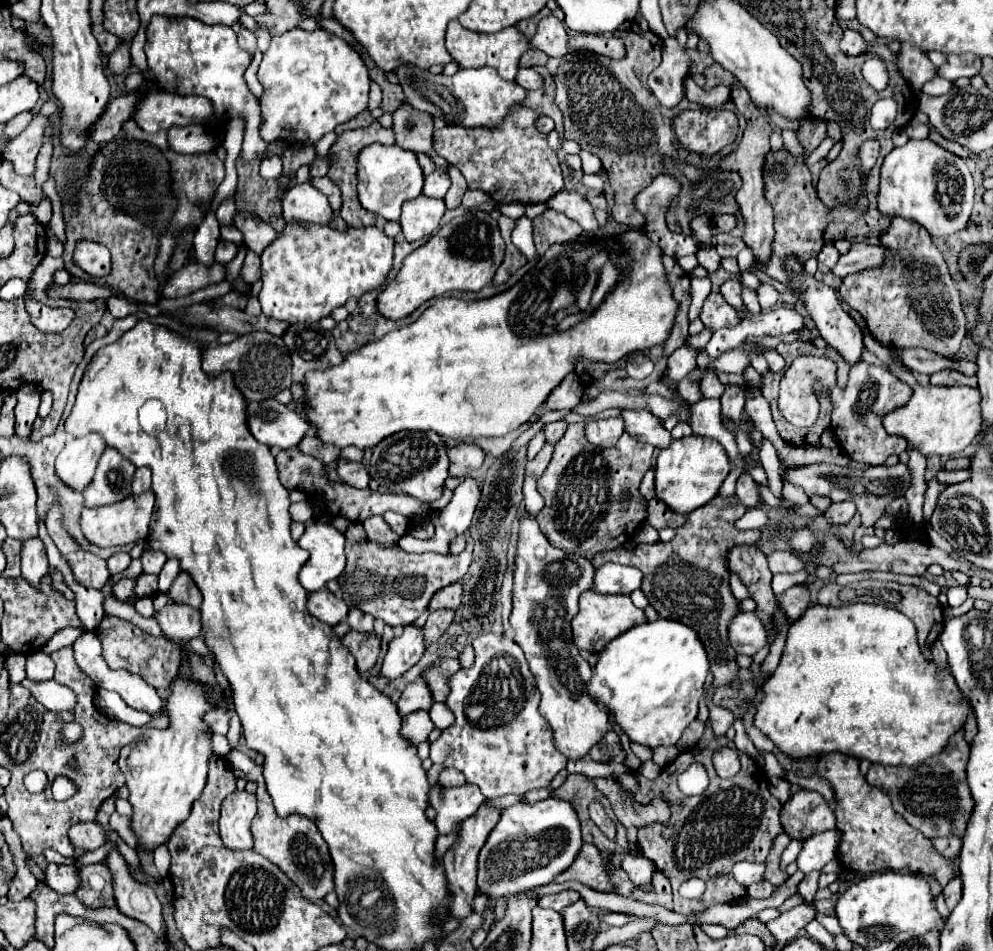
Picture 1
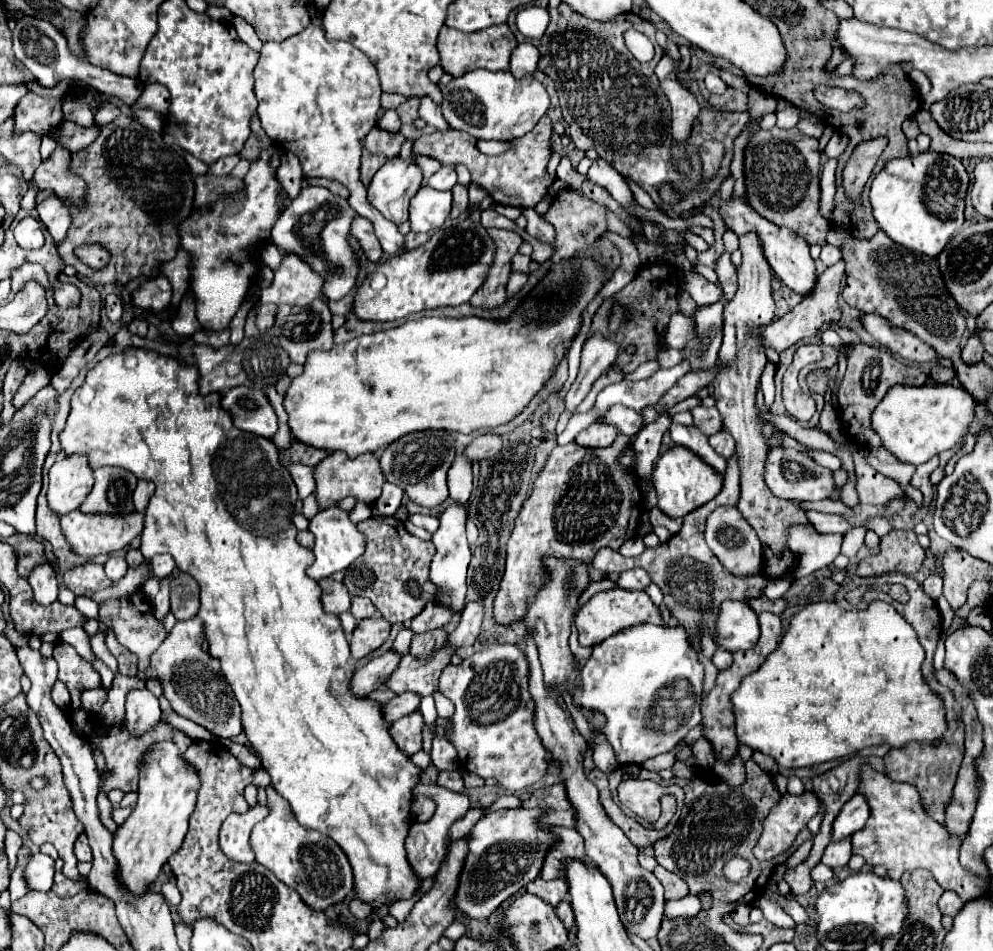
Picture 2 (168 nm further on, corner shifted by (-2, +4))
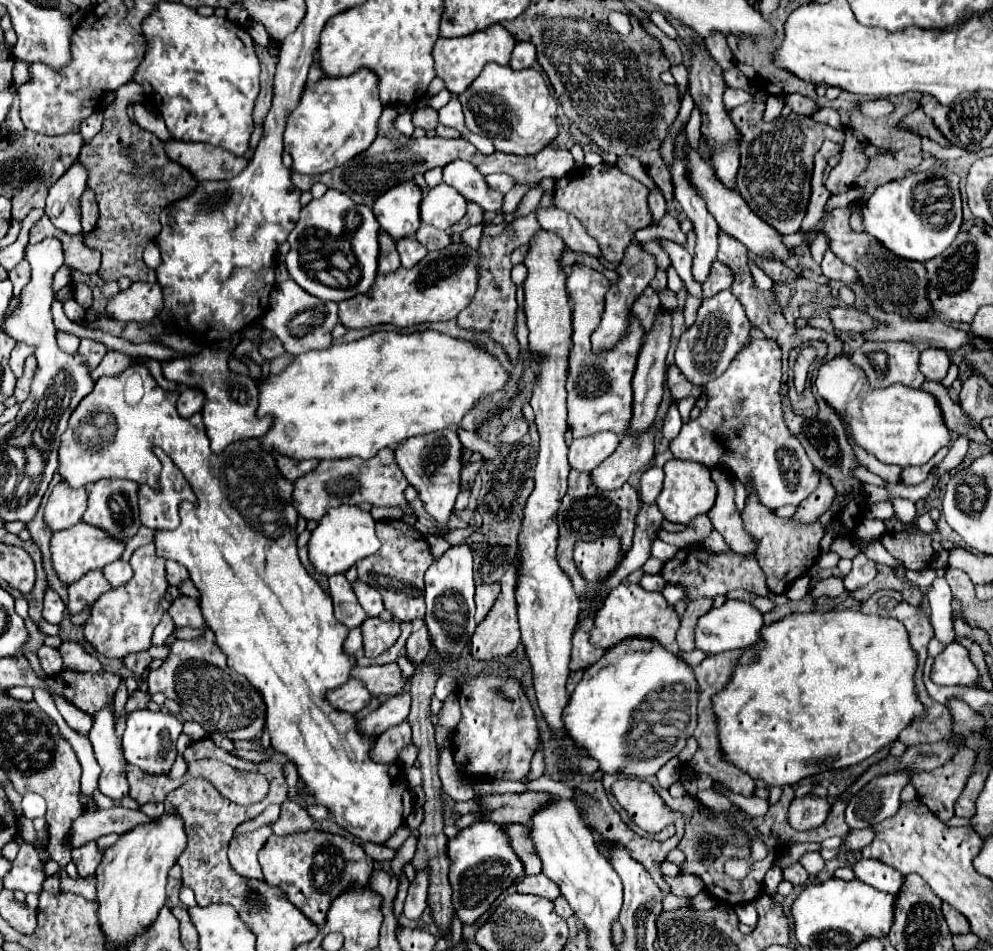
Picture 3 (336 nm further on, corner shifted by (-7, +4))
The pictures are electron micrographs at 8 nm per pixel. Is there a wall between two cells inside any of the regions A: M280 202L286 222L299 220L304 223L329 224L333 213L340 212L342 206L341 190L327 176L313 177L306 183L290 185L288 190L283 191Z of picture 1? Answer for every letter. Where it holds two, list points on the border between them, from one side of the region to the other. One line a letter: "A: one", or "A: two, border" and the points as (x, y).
A: two, border (311, 180), (311, 183), (327, 199), (333, 212)

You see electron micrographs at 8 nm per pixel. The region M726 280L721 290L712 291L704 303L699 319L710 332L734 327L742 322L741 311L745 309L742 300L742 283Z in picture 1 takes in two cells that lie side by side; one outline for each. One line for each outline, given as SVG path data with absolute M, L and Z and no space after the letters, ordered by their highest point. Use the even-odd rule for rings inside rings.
M726 280L721 285L719 293L721 293L728 304L741 313L745 309L745 304L742 300L742 283L740 282L738 280Z
M712 291L704 303L699 317L710 332L734 327L742 322L741 314L718 291Z

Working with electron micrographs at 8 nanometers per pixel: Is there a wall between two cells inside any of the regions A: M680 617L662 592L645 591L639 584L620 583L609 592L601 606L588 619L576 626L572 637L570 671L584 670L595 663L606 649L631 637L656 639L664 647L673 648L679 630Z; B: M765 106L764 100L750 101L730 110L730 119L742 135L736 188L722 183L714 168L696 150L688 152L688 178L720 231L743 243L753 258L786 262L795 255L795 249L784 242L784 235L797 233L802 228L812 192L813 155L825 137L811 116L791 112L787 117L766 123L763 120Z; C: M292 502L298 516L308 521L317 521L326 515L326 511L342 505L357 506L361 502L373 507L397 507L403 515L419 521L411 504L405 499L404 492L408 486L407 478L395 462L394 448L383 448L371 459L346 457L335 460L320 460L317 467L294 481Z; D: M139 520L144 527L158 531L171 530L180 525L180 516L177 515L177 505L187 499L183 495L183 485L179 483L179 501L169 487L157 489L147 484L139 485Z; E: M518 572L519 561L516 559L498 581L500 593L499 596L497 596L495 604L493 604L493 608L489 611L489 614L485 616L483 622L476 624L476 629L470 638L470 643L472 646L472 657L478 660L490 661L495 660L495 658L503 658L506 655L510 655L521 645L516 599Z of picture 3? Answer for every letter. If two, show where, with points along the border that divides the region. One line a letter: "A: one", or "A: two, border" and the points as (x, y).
A: two, border (593, 613), (588, 640), (604, 650)
B: two, border (735, 188), (746, 204), (757, 215), (783, 235)
C: one
D: one
E: one

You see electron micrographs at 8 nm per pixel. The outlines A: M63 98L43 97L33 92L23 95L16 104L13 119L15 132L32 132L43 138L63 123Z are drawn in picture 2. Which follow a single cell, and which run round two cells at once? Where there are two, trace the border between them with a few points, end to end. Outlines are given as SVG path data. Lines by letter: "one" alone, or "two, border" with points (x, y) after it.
A: one

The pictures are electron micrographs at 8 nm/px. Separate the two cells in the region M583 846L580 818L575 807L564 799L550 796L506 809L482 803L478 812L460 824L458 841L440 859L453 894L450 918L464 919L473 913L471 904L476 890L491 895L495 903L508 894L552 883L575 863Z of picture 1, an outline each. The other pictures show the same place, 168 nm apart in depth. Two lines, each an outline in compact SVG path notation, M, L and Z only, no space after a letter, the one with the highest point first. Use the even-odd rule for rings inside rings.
M550 796L534 803L508 806L480 850L478 890L491 895L495 903L508 894L548 885L575 863L583 846L580 818L568 801Z
M484 802L478 808L478 812L467 817L462 824L460 824L460 832L458 841L455 846L451 847L451 850L446 851L440 861L445 868L445 875L448 878L448 888L452 891L453 898L452 903L449 904L450 918L464 919L468 915L472 914L471 904L473 895L476 894L477 876L478 876L478 858L480 850L484 848L484 844L492 832L492 829L496 827L496 824L501 819L503 809L489 805Z

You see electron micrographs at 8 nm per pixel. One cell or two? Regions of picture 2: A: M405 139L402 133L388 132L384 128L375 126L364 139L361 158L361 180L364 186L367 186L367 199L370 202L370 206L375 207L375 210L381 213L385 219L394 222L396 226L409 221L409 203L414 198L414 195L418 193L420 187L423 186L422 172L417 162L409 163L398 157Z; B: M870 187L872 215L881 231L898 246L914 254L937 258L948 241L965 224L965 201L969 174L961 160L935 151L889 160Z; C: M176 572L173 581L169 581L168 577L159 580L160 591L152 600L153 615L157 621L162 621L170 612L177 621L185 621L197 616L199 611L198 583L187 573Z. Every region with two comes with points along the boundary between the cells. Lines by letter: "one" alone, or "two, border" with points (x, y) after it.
A: two, border (397, 157), (390, 158), (371, 177), (367, 186)
B: one
C: two, border (169, 581), (168, 602), (171, 611)

